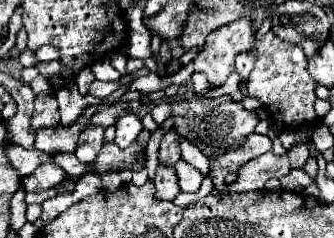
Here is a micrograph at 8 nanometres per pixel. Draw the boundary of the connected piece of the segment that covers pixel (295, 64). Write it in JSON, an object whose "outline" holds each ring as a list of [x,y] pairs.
{"outline":[[[268,32],[258,40],[258,52],[256,52],[256,66],[250,72],[248,78],[248,96],[256,98],[272,118],[272,126],[278,130],[284,130],[286,126],[292,130],[298,130],[306,124],[316,124],[318,116],[314,112],[316,102],[316,82],[310,78],[306,70],[306,56],[300,50],[300,46],[288,44],[280,40],[276,34]]]}

